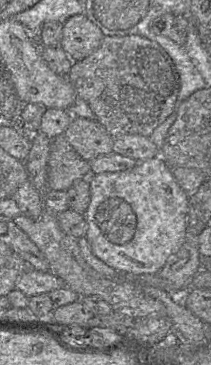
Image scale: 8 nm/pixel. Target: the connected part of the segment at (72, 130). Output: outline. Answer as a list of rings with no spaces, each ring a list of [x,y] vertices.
[[[74,116],[63,135],[84,160],[114,152],[114,137],[97,120]]]

